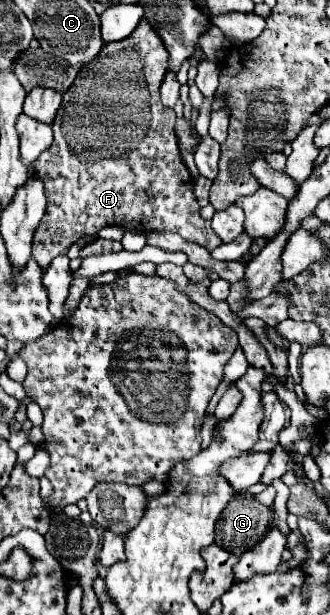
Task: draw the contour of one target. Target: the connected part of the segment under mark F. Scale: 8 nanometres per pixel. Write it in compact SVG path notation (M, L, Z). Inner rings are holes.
M141 19L141 23L137 25L137 29L131 33L131 37L123 39L123 41L115 41L115 43L105 43L103 49L99 51L99 55L89 63L89 65L83 65L81 71L77 73L71 89L67 89L63 93L63 103L59 107L59 113L55 115L55 121L53 121L53 131L55 131L55 139L51 143L51 147L47 151L41 153L41 157L31 165L31 169L35 169L43 181L45 181L45 195L47 195L47 211L35 231L35 237L33 237L33 259L45 269L53 257L61 255L61 253L67 253L67 249L83 235L91 237L91 239L97 239L97 231L105 225L119 225L123 227L125 231L135 231L135 233L149 233L149 231L175 231L179 233L185 241L191 241L191 243L197 243L201 247L205 247L207 251L213 251L221 239L217 237L217 233L213 231L211 227L211 221L205 221L201 215L199 215L199 203L193 195L193 179L191 179L191 173L187 171L185 163L181 161L181 155L179 155L179 147L177 147L177 137L175 137L175 111L173 109L167 109L165 105L161 105L161 99L159 99L159 85L167 73L167 61L169 61L169 55L167 55L167 47L163 45L163 39L159 37L159 33L155 29L151 29L151 23L147 23L147 19Z

